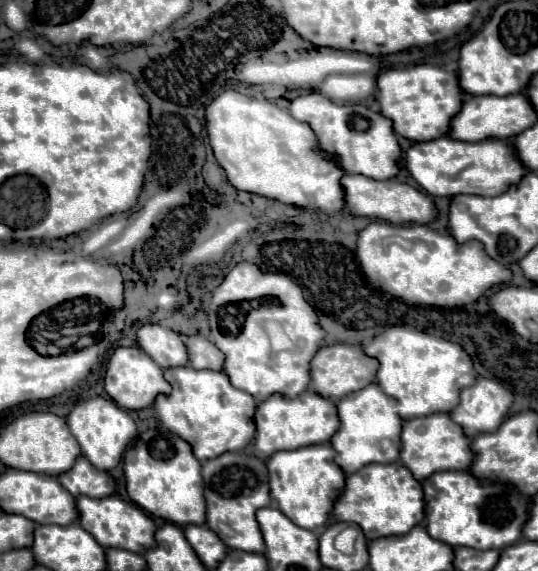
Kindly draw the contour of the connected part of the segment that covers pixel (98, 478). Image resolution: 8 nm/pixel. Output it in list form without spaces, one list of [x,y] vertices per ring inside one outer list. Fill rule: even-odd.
[[[83,455],[77,459],[71,471],[59,475],[59,483],[75,497],[87,495],[103,499],[115,493],[115,479],[107,471],[95,469]]]

